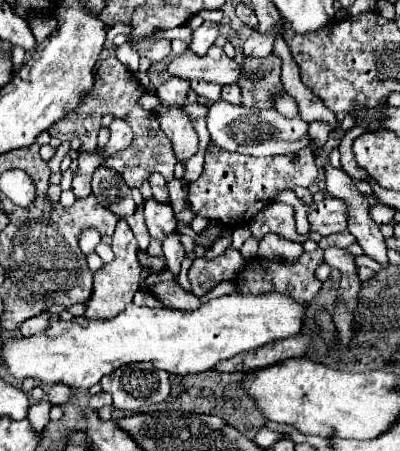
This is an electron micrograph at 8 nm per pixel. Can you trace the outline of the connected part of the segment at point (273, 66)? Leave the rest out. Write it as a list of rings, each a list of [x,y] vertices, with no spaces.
[[[272,52],[264,58],[248,58],[244,56],[242,62],[244,70],[248,72],[262,72],[264,70],[264,78],[260,78],[258,82],[250,82],[246,78],[240,78],[240,88],[242,88],[242,104],[244,106],[252,106],[252,108],[270,108],[270,96],[272,94],[282,94],[282,86],[280,86],[280,68],[282,62],[280,58]]]

